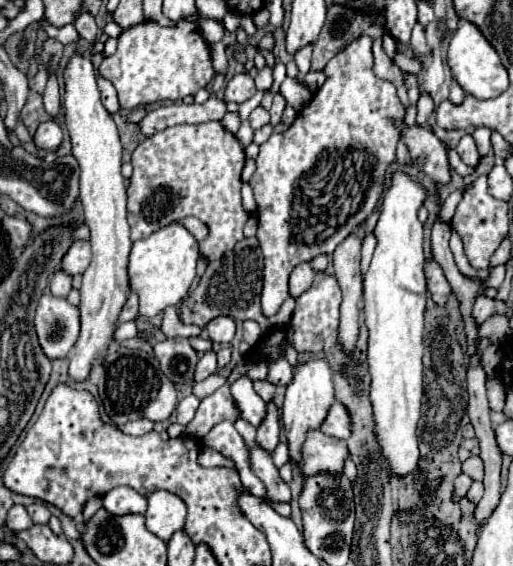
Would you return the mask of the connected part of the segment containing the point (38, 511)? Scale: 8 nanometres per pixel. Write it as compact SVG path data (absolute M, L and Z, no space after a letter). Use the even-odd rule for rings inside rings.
M33 503L33 505L27 507L27 511L29 511L29 515L31 515L31 519L35 523L47 523L49 517L51 517L51 513L49 513L45 503Z

